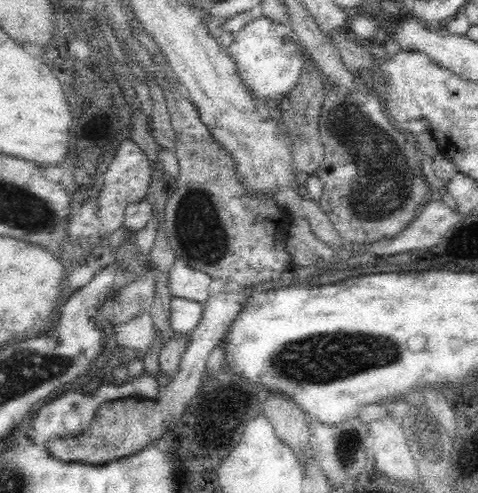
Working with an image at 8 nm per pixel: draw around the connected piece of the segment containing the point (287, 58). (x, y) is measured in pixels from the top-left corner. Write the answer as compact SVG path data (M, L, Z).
M266 15L252 18L235 33L234 40L226 49L237 64L240 79L244 79L248 91L252 91L259 102L266 96L277 102L287 95L298 84L307 58L294 27L273 21Z

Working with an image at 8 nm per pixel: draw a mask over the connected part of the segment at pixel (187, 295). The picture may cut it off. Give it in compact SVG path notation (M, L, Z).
M175 261L169 275L169 289L174 297L204 304L210 297L208 284L211 276L184 263Z

